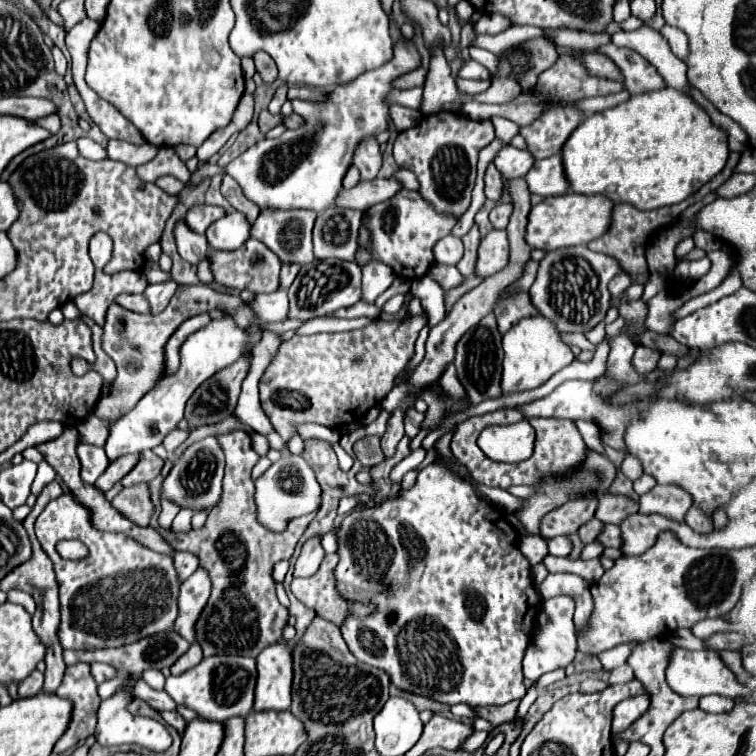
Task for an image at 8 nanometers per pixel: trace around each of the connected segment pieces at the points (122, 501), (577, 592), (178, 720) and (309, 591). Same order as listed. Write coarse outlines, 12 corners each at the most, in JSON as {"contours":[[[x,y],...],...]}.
{"contours":[[[147,483],[123,487],[111,505],[135,525],[153,515]],[[571,573],[547,575],[539,585],[543,599],[569,595],[575,601],[575,627],[591,615],[587,581]],[[175,711],[160,712],[161,717],[181,735],[187,721]],[[325,555],[315,575],[293,579],[291,591],[317,617],[339,625],[347,611],[369,605],[345,603],[335,591],[337,555]]]}

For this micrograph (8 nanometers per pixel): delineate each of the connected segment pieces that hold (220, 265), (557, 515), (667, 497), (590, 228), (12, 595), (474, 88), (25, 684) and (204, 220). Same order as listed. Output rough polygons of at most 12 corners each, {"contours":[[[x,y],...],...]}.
{"contours":[[[257,239],[213,251],[215,281],[229,289],[273,293],[279,257]],[[597,499],[565,503],[543,517],[546,539],[575,533],[593,519]],[[655,485],[639,497],[639,513],[677,523],[691,497],[675,485]],[[569,191],[531,207],[525,239],[587,245],[611,227],[611,199]],[[9,591],[9,601],[25,607],[31,613],[31,595]],[[455,79],[457,89],[467,95],[477,95],[491,81]],[[35,669],[19,683],[19,697],[43,691],[43,673]],[[211,205],[193,207],[185,223],[191,231],[205,235],[207,227],[225,211]]]}

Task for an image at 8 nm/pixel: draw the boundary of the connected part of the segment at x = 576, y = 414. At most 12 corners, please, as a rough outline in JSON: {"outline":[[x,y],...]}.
{"outline":[[565,381],[519,407],[525,417],[587,419],[603,443],[625,449],[639,405],[611,407],[591,381]]}

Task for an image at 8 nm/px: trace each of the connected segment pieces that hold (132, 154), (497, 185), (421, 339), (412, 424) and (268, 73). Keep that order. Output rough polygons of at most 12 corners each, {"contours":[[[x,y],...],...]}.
{"contours":[[[109,139],[107,155],[137,167],[157,155],[149,143]],[[493,163],[484,175],[487,199],[499,201],[503,177]],[[429,325],[420,331],[415,352],[406,368],[414,370],[425,356]],[[409,409],[404,419],[405,433],[419,433],[425,414]],[[255,53],[253,61],[263,83],[277,79],[277,65],[269,55]]]}

